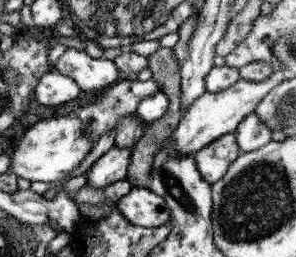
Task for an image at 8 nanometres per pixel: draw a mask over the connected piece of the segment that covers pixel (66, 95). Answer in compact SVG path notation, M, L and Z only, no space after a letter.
M54 70L40 76L33 89L34 100L43 106L53 107L74 100L79 92L81 89L71 77L63 76Z

